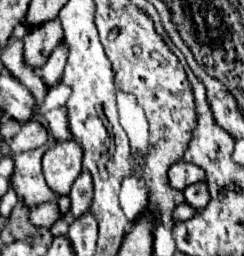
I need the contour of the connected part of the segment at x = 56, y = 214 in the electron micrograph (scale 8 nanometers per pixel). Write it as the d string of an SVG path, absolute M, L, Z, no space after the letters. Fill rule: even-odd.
M50 200L50 202L38 206L36 210L30 212L30 220L32 220L34 226L46 226L46 228L50 228L58 218L60 218L60 208L58 208L56 200Z

